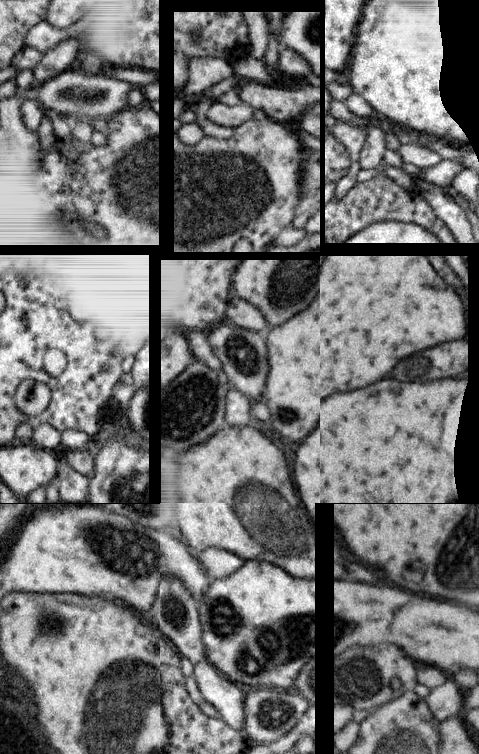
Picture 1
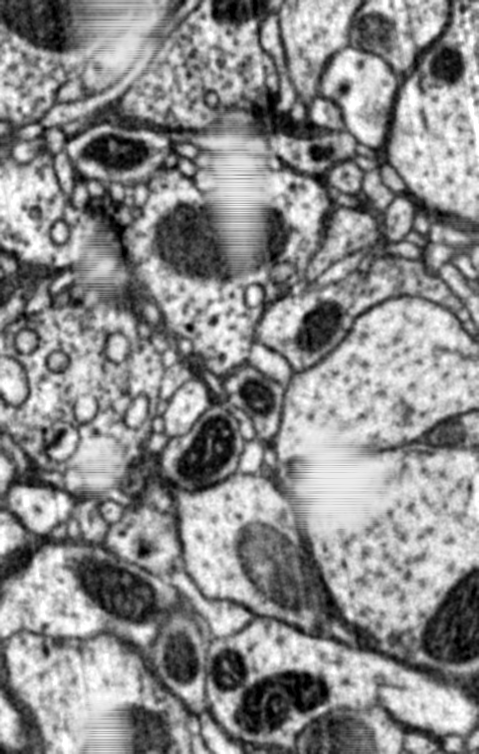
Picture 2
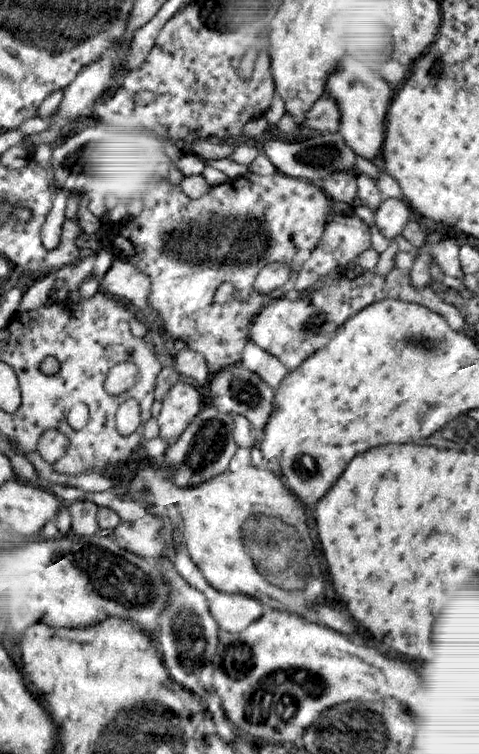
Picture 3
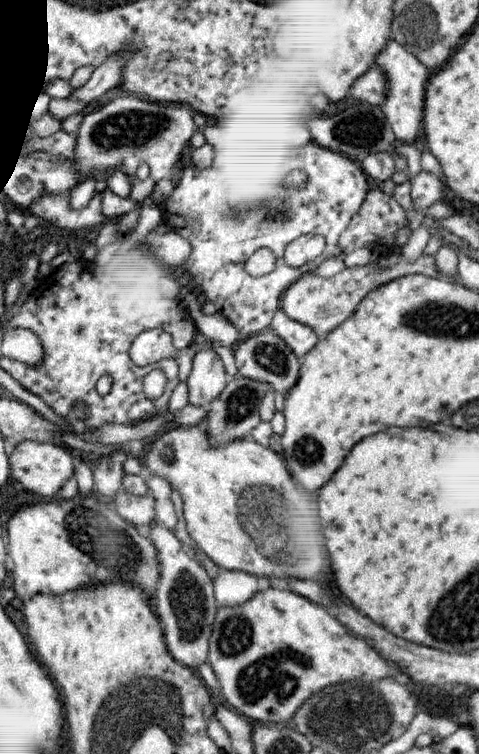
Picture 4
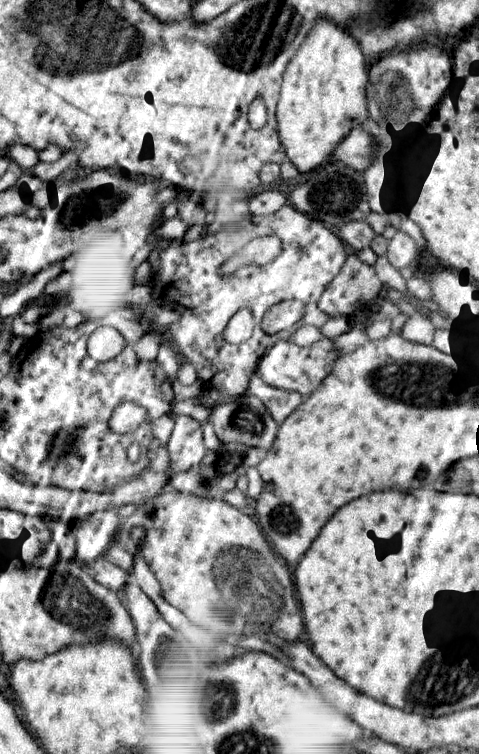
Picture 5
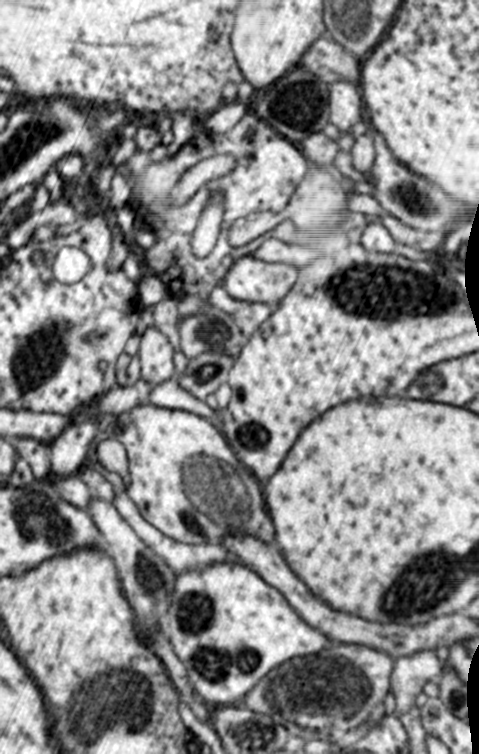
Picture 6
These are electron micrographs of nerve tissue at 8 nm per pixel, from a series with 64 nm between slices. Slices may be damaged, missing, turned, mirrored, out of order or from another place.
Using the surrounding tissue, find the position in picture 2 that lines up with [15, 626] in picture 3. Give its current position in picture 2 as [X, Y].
[6, 630]

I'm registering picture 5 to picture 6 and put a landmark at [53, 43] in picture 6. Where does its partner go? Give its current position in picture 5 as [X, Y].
[99, 121]

